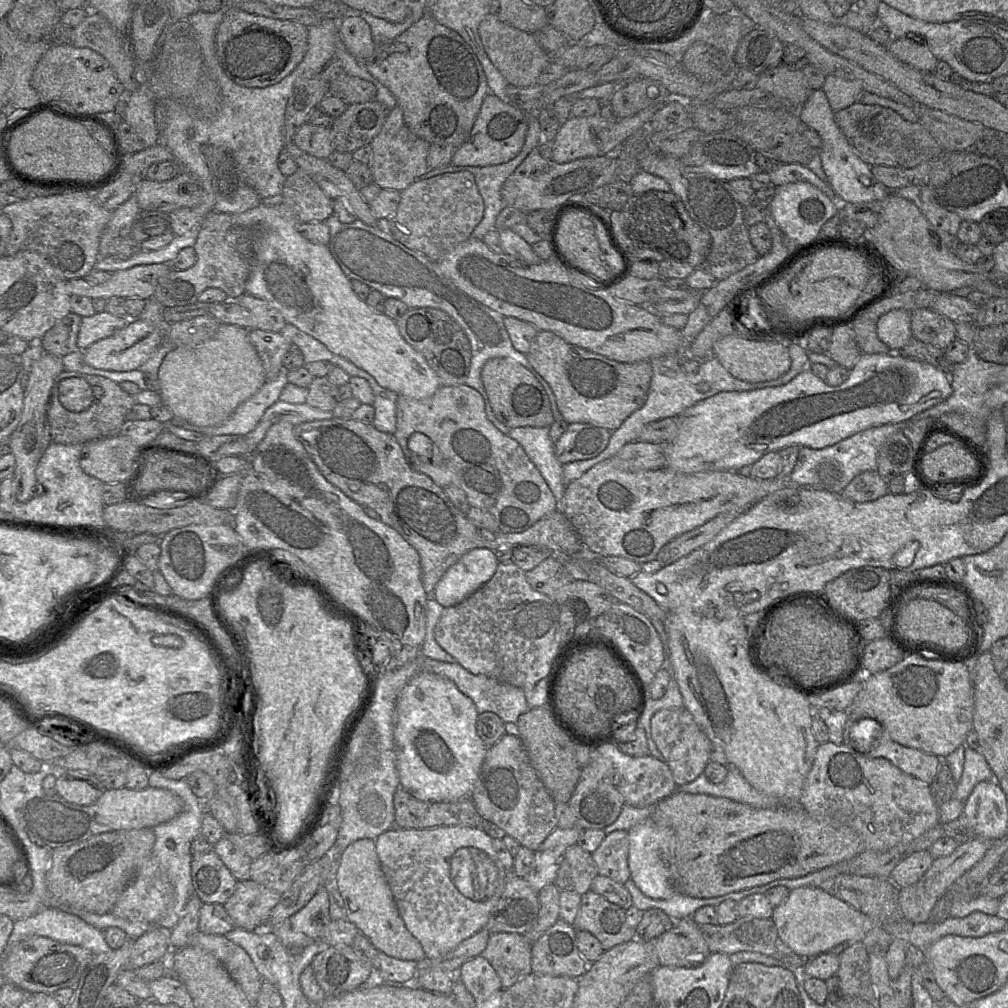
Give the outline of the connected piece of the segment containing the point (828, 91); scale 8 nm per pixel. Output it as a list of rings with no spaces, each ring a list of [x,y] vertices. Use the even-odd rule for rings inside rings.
[[[834,74],[826,75],[821,89],[826,94],[833,113],[858,102],[864,92],[858,80],[848,80]]]

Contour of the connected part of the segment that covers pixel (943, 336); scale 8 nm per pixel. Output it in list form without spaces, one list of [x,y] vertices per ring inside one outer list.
[[[930,308],[911,311],[914,338],[945,350],[956,339],[956,323]]]

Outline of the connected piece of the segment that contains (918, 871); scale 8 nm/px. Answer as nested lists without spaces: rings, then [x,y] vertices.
[[[923,850],[902,859],[890,872],[889,879],[898,887],[904,888],[915,884],[929,869],[933,862],[929,851]]]

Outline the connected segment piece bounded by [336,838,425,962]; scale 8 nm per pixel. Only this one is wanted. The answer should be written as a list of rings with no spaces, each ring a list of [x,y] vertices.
[[[359,839],[345,849],[336,872],[336,883],[344,902],[347,920],[370,941],[378,952],[399,960],[419,962],[425,959],[420,943],[406,929],[399,915],[381,869],[375,839]]]

